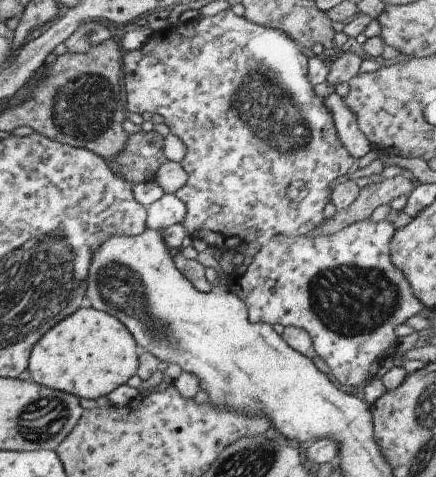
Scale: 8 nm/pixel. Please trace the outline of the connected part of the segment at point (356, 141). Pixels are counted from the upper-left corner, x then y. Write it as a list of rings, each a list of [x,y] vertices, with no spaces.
[[[333,92],[323,97],[325,107],[329,109],[336,129],[339,141],[345,147],[345,151],[355,159],[360,158],[371,148],[365,136],[358,130],[353,114],[343,103],[343,99]]]

